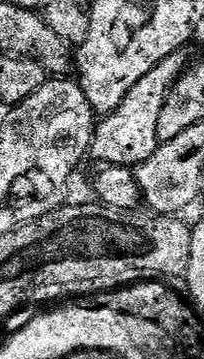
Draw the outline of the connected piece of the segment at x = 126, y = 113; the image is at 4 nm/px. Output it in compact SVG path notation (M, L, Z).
M185 51L173 52L168 58L164 58L164 62L148 70L148 74L144 74L144 78L140 78L140 82L136 82L136 86L132 86L128 94L124 94L120 106L116 106L114 112L103 115L95 123L94 137L90 140L91 157L95 156L96 159L102 160L98 162L103 165L115 164L133 169L139 164L148 162L148 158L156 154L160 143L156 134L156 125L160 122L160 110L168 98L170 88L188 67L186 55Z

